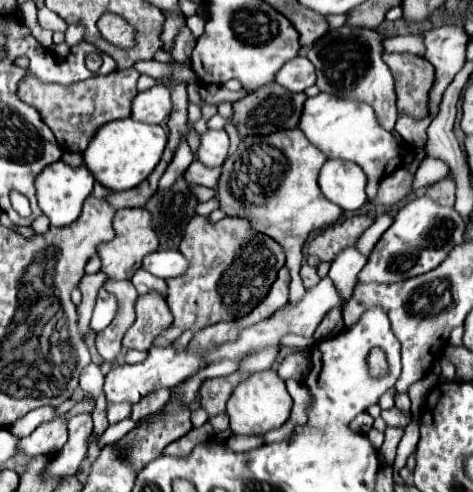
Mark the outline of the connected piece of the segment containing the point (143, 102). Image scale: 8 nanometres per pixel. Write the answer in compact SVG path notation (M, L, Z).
M159 83L147 91L141 91L133 99L131 117L143 123L163 123L169 117L171 107L171 91Z

